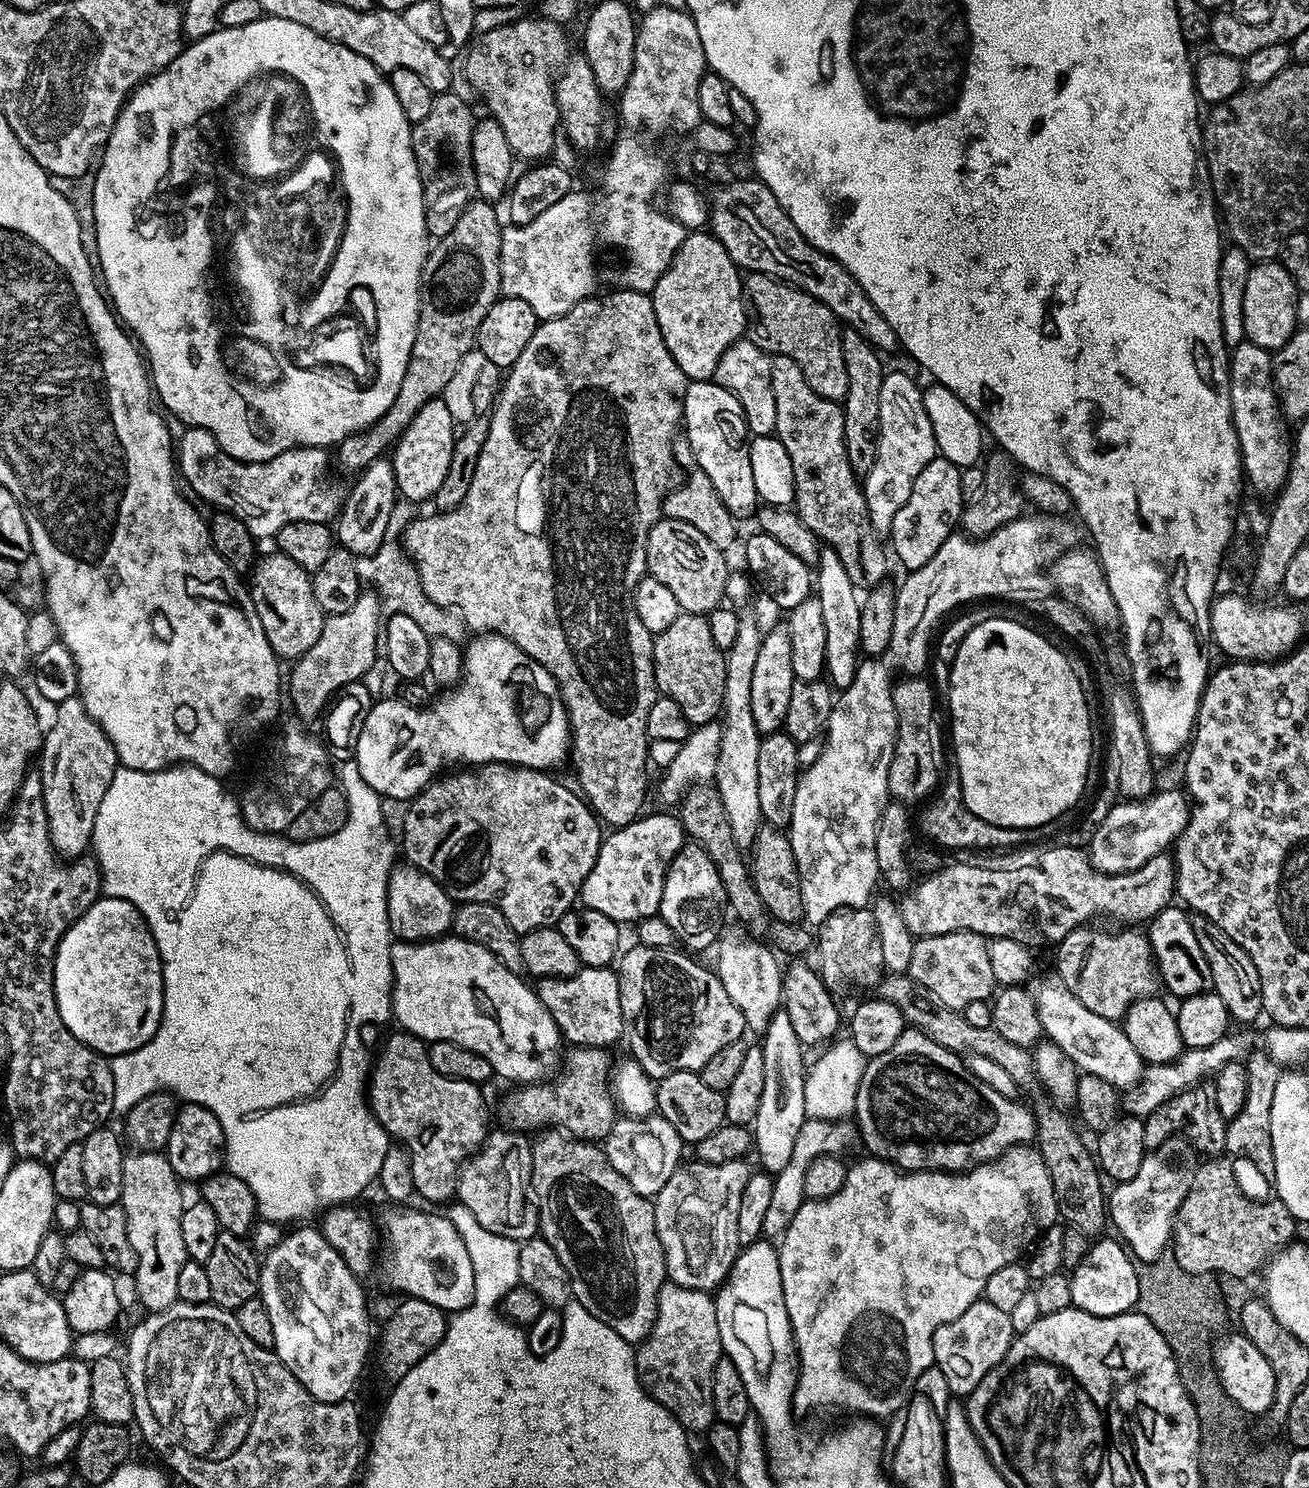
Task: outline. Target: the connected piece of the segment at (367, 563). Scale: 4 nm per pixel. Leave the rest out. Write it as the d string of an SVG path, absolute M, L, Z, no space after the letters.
M398 498L396 500L386 525L386 531L383 538L384 543L379 546L378 550L376 550L373 555L356 558L357 574L359 574L363 583L368 584L368 582L373 582L374 585L372 586L376 587L377 593L382 597L381 609L383 611L392 612L400 609L401 612L412 618L414 622L417 622L418 626L420 626L430 638L434 636L446 637L449 638L450 641L454 641L455 644L461 645L467 641L470 630L465 625L465 619L463 617L462 610L457 608L455 605L444 609L433 602L433 600L426 595L425 591L422 590L420 575L418 575L416 572L415 565L412 564L411 561L405 560L406 553L403 549L403 545L401 544L401 540L403 539L403 534L409 525L411 525L413 521L419 517L420 510L418 510L418 508L419 505L413 500L406 500L403 498Z

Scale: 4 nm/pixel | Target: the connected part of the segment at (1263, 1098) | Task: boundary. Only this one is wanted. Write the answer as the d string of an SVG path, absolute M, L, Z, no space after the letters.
M1257 1050L1247 1057L1248 1077L1246 1078L1246 1103L1233 1120L1227 1121L1224 1152L1237 1161L1249 1160L1266 1178L1274 1176L1274 1146L1270 1142L1270 1102L1274 1102L1274 1090L1282 1068L1269 1058L1267 1052Z

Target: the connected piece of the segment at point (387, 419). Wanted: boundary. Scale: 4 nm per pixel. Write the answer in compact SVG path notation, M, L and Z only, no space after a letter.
M473 199L467 208L461 211L458 222L454 224L454 230L450 234L439 237L429 247L428 257L424 259L424 269L420 275L420 317L416 327L414 338L414 350L410 354L410 362L406 366L406 374L402 374L402 386L398 386L398 394L394 402L390 402L390 410L378 418L364 431L354 436L347 436L337 449L342 463L349 468L353 474L363 472L376 459L391 453L401 434L414 422L414 414L426 406L426 402L443 397L446 382L458 370L458 362L466 358L468 352L476 347L476 335L478 326L482 326L482 318L486 318L486 310L494 306L502 293L500 290L500 251L502 250L502 223L500 216L495 212L493 205L487 200Z

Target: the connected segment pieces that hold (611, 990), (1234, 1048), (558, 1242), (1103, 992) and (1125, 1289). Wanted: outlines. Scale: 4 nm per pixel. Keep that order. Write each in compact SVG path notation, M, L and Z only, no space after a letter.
M582 966L573 976L546 976L535 985L534 991L542 1006L550 1010L550 1018L554 1018L561 1037L569 1045L608 1048L625 1035L620 977L611 967Z
M1229 1034L1218 1038L1218 1042L1214 1042L1210 1046L1185 1048L1177 1060L1171 1060L1165 1064L1149 1064L1141 1072L1139 1082L1123 1093L1123 1111L1129 1116L1146 1118L1154 1110L1158 1110L1158 1106L1162 1106L1179 1092L1197 1087L1203 1081L1200 1080L1203 1076L1215 1077L1216 1072L1222 1070L1222 1066L1226 1066L1226 1062L1240 1060L1245 1055L1243 1052L1243 1042L1235 1034Z
M544 1130L537 1136L540 1137L535 1137L532 1140L532 1178L530 1188L534 1193L534 1204L536 1196L536 1204L540 1207L540 1212L538 1211L539 1235L554 1248L554 1252L561 1259L562 1266L565 1267L566 1274L569 1275L569 1284L572 1287L572 1295L575 1300L582 1306L586 1306L586 1310L590 1310L590 1314L594 1314L594 1318L606 1322L606 1326L610 1326L610 1330L614 1330L614 1334L621 1336L628 1344L633 1346L639 1345L640 1341L647 1338L652 1332L652 1327L656 1321L658 1294L661 1286L666 1282L668 1274L666 1262L664 1261L662 1242L658 1238L658 1230L654 1222L656 1205L649 1197L638 1194L638 1190L634 1190L634 1186L630 1186L630 1182L626 1182L626 1178L622 1178L622 1174L618 1174L618 1170L614 1170L614 1166L610 1166L604 1149L599 1143L578 1140L575 1136L570 1136L563 1130Z
M1092 926L1070 930L1070 934L1055 945L1055 975L1066 982L1066 990L1070 990L1086 1010L1094 1010L1098 1018L1123 1021L1132 1003L1157 995L1158 973L1152 947L1147 935L1132 926L1125 927L1124 933L1088 927Z
M1097 1239L1082 1258L1082 1262L1070 1275L1070 1294L1072 1307L1081 1308L1086 1314L1095 1316L1117 1316L1123 1312L1131 1312L1138 1302L1138 1274L1136 1264L1129 1249L1119 1239Z

